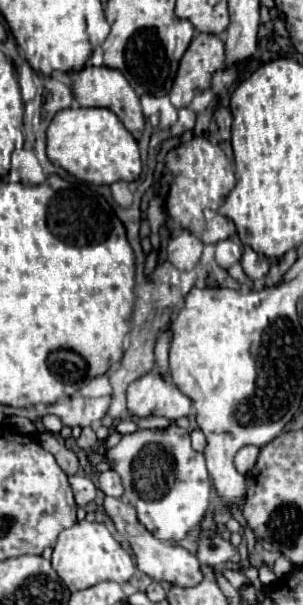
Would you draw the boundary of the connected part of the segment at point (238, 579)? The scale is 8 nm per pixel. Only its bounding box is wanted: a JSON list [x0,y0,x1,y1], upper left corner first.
[223,569,252,589]

